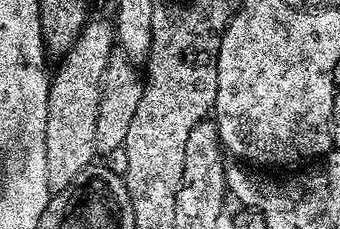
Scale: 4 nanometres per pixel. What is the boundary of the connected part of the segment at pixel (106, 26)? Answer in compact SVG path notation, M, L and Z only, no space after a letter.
M89 18L76 39L75 45L67 52L60 68L55 68L48 84L46 105L46 177L52 192L66 189L82 173L82 169L93 166L97 158L96 126L98 105L104 92L106 69L111 61L118 36L113 20Z

